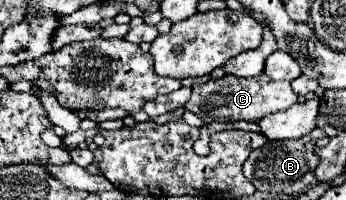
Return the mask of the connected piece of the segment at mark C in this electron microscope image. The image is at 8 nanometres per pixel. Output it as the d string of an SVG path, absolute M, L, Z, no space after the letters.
M266 74L252 76L252 78L238 78L238 76L224 76L220 80L210 80L206 84L198 84L192 88L192 96L188 104L184 104L186 110L202 116L206 122L258 122L268 114L286 110L298 100L294 90L290 88L290 82L276 82Z

